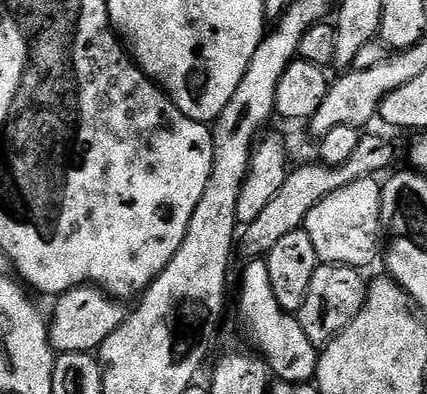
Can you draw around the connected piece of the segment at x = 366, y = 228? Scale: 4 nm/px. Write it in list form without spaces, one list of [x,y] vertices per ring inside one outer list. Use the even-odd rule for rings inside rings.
[[[375,178],[354,181],[346,185],[346,189],[337,189],[322,197],[322,201],[310,209],[302,230],[310,233],[314,253],[318,253],[321,263],[368,269],[375,259],[377,262],[382,251],[382,187],[376,182]]]

